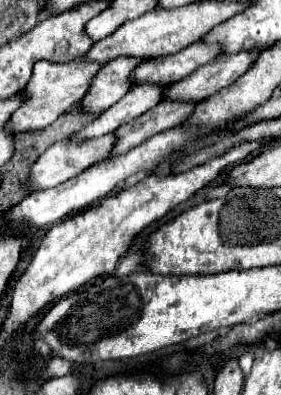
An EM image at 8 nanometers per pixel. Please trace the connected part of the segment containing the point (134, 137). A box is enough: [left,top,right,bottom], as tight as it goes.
[101,101,195,163]

